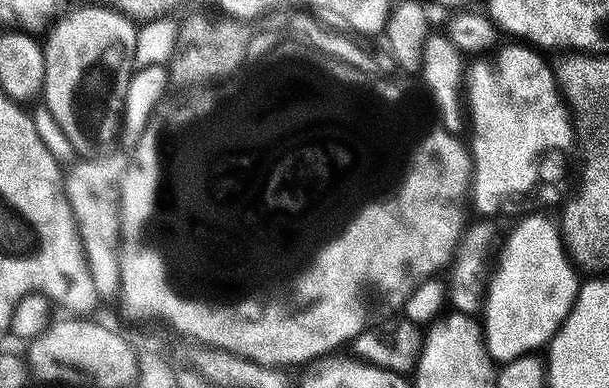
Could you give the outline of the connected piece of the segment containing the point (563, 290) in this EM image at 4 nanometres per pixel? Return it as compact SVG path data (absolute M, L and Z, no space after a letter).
M525 216L510 230L509 237L506 240L505 238L506 236L503 240L505 249L501 248L499 252L501 261L496 261L488 277L483 305L485 345L490 356L497 362L514 360L519 356L544 349L573 308L579 287L578 273L570 261L568 252L565 251L565 243L562 242L558 225L554 221L552 224L545 216Z

